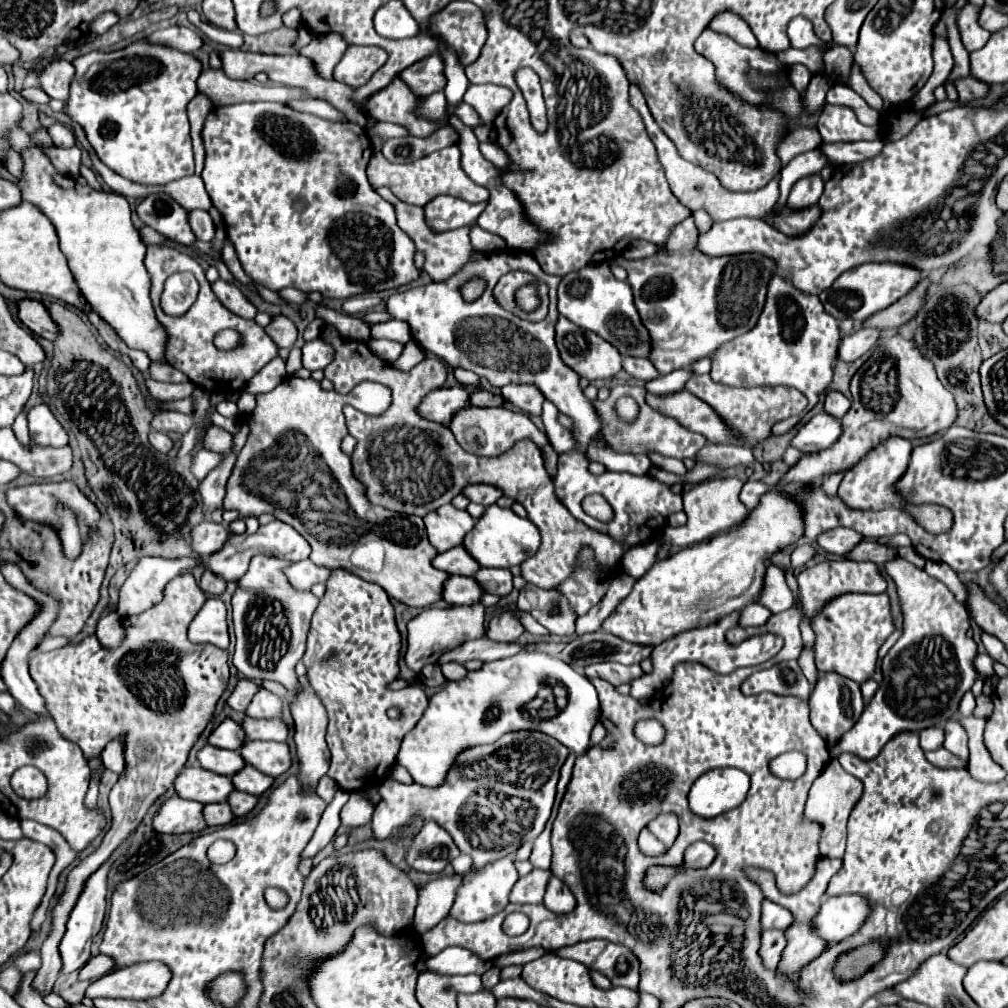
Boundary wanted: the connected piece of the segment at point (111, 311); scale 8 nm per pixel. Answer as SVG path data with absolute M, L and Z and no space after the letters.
M38 149L22 153L24 183L22 197L34 203L56 227L60 237L60 251L68 259L68 267L76 285L92 311L100 315L132 349L146 351L156 363L166 359L166 331L160 327L150 299L150 279L144 267L146 245L142 243L130 219L128 201L112 191L94 191L92 187L78 185L74 179L60 175L50 159Z

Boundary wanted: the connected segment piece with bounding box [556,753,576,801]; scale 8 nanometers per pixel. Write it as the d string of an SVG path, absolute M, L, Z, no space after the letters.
M568 755L568 759L566 759L566 763L564 763L564 767L562 767L562 771L560 771L560 781L558 781L558 795L556 795L556 801L560 801L562 797L564 797L564 791L566 791L566 787L568 787L568 783L570 783L570 779L572 779L572 767L574 767L574 759L576 759L576 755Z

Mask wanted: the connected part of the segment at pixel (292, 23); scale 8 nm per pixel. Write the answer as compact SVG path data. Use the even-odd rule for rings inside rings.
M294 8L286 12L282 16L284 25L290 28L297 29L297 27L302 23L301 12L298 8Z

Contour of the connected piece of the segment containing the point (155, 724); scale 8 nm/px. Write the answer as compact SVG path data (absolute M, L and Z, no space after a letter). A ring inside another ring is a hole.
M184 573L174 577L164 587L164 599L160 605L150 607L150 611L122 617L124 627L124 643L116 649L104 647L96 635L90 635L82 639L76 645L66 645L62 649L50 651L50 653L36 653L34 659L30 659L30 675L40 687L40 693L44 695L44 701L48 703L48 711L52 719L56 721L58 731L74 741L83 751L86 759L96 759L104 747L114 739L124 739L124 757L126 757L126 769L124 775L120 775L118 783L110 791L110 809L112 809L112 827L106 831L102 843L98 849L94 849L86 859L82 859L76 867L70 869L66 877L64 893L58 895L54 907L52 907L52 929L42 945L42 967L38 969L38 975L34 979L34 987L48 995L52 991L52 985L62 971L62 959L60 959L60 939L64 937L68 915L72 907L76 905L76 899L80 897L80 891L84 891L84 879L96 871L96 867L102 867L134 833L134 829L140 825L144 813L148 807L166 793L178 771L184 767L188 759L188 751L208 725L208 721L214 715L216 701L224 693L228 685L228 653L224 649L218 649L214 645L196 645L188 639L186 631L190 621L196 617L196 613L202 609L206 597L196 585L196 579L192 573Z

